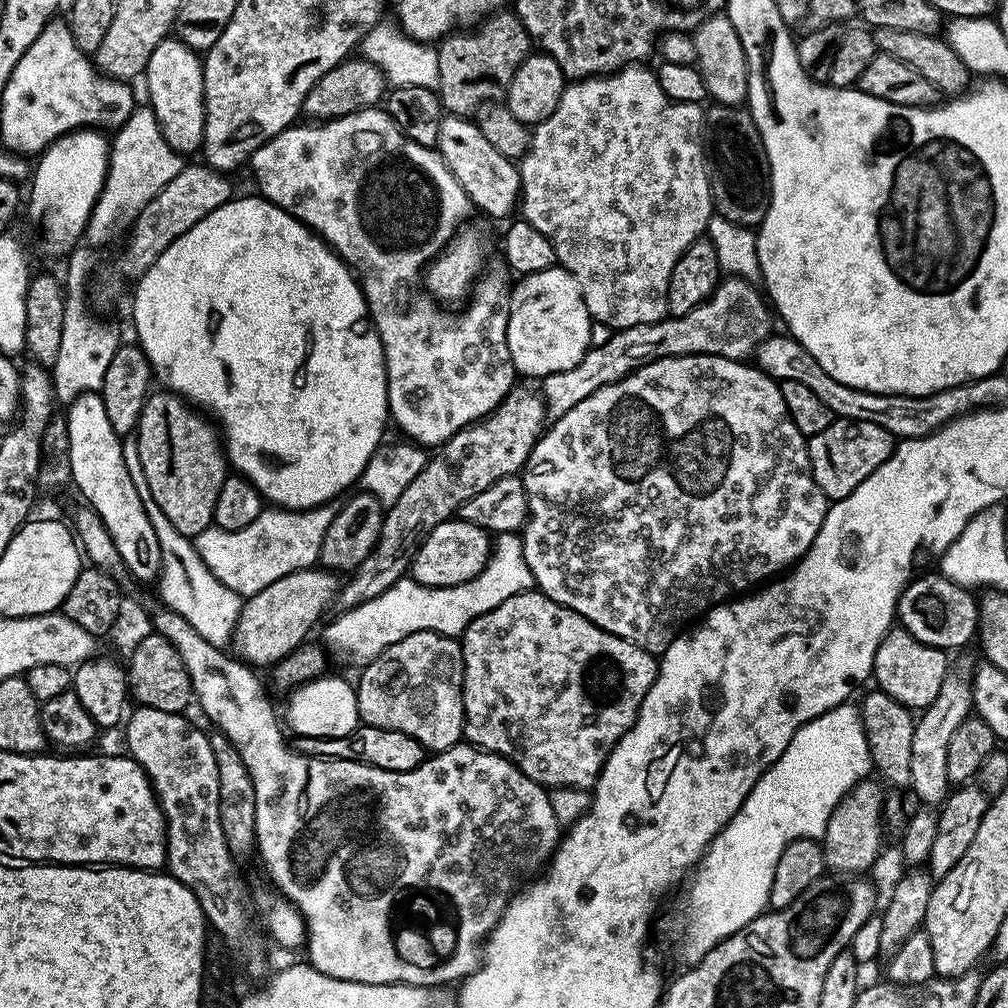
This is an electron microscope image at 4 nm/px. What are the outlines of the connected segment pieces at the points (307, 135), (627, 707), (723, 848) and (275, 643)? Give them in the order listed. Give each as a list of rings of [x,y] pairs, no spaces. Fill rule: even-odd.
[[[379,107],[364,108],[361,112],[346,114],[337,120],[300,122],[291,128],[282,130],[282,134],[270,138],[270,142],[263,144],[254,153],[250,161],[251,168],[253,174],[256,175],[256,184],[260,187],[259,195],[263,199],[269,200],[270,203],[277,204],[279,208],[286,210],[291,216],[301,220],[306,227],[311,228],[352,269],[356,279],[360,281],[360,289],[364,291],[364,301],[368,304],[369,317],[372,325],[376,327],[376,333],[380,335],[380,341],[384,347],[384,369],[388,375],[388,414],[391,423],[393,425],[396,423],[408,435],[405,437],[409,441],[421,446],[444,444],[451,436],[458,434],[458,430],[488,416],[504,401],[506,394],[517,387],[518,373],[510,358],[510,346],[508,345],[510,302],[514,287],[514,280],[509,269],[503,263],[497,262],[496,265],[493,263],[476,281],[470,293],[470,299],[459,310],[445,310],[433,297],[428,295],[427,291],[422,290],[422,273],[439,256],[440,251],[448,245],[448,241],[456,235],[456,231],[469,219],[468,208],[470,209],[466,190],[462,190],[458,178],[454,178],[454,174],[450,174],[450,166],[446,166],[446,162],[436,148],[418,146],[418,142],[406,138],[399,126],[388,117],[387,111],[381,110]]]
[[[539,590],[520,592],[514,598],[506,598],[502,606],[474,618],[470,626],[466,626],[462,637],[464,650],[464,735],[467,743],[485,751],[492,752],[495,756],[504,756],[526,778],[544,785],[545,789],[553,788],[582,788],[592,790],[596,787],[596,780],[600,776],[604,763],[608,760],[608,753],[614,750],[614,746],[634,726],[634,722],[640,713],[642,702],[650,690],[650,686],[656,681],[656,669],[658,660],[653,653],[642,650],[629,640],[610,634],[602,630],[594,622],[590,622],[582,614],[554,602]]]
[[[845,702],[839,704],[838,707],[831,708],[826,714],[822,714],[818,718],[814,718],[810,722],[806,722],[802,725],[798,730],[798,734],[794,734],[794,738],[790,738],[790,746],[786,746],[786,750],[778,758],[778,762],[774,762],[770,765],[762,774],[762,778],[758,778],[754,790],[750,790],[746,802],[734,814],[732,821],[713,838],[711,844],[708,845],[707,852],[700,857],[699,864],[696,865],[694,871],[691,873],[690,881],[692,880],[692,885],[688,888],[688,901],[685,902],[684,908],[678,909],[677,912],[673,914],[672,921],[668,924],[668,940],[672,943],[672,948],[676,951],[677,958],[681,960],[681,965],[691,966],[697,964],[718,942],[722,942],[730,934],[734,934],[738,930],[745,928],[749,922],[754,918],[758,918],[761,912],[768,908],[770,886],[774,882],[774,866],[778,866],[778,858],[782,858],[782,850],[786,850],[786,846],[790,846],[790,842],[794,842],[795,840],[820,840],[826,830],[826,822],[830,818],[834,806],[838,806],[838,802],[842,802],[842,798],[846,793],[848,793],[858,781],[865,779],[872,771],[870,750],[868,749],[866,734],[862,726],[860,710],[855,703]]]
[[[313,566],[286,574],[278,578],[278,582],[270,582],[266,590],[258,590],[258,594],[247,597],[234,633],[235,651],[239,659],[252,666],[279,664],[285,656],[309,639],[308,631],[319,622],[328,604],[330,608],[341,587],[342,580],[337,573]]]

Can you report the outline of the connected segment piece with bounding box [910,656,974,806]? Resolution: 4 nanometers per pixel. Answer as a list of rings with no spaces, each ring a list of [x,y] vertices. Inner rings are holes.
[[[960,656],[956,660],[955,657],[949,663],[946,678],[942,678],[942,690],[938,690],[938,698],[934,698],[932,705],[929,708],[923,709],[916,720],[916,725],[914,726],[914,743],[912,749],[910,749],[910,792],[913,792],[924,803],[921,805],[939,806],[948,797],[950,785],[948,783],[948,775],[946,774],[946,750],[950,750],[950,738],[954,738],[954,730],[958,730],[958,726],[962,726],[964,719],[970,715],[970,709],[973,707],[973,679],[974,663],[972,664],[971,658]]]

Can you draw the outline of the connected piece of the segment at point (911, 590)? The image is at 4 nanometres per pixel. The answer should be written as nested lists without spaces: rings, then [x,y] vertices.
[[[942,574],[936,576],[917,575],[900,595],[896,607],[899,627],[905,628],[918,642],[926,642],[935,648],[953,650],[973,642],[978,632],[980,611],[978,600],[969,589],[947,580]]]

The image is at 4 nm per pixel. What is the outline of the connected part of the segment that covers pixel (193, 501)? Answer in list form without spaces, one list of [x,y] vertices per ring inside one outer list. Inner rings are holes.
[[[171,390],[159,391],[153,391],[149,395],[136,424],[134,439],[138,446],[138,458],[142,458],[146,483],[150,485],[150,494],[154,494],[154,502],[162,506],[162,514],[170,518],[170,523],[177,528],[178,534],[195,538],[202,534],[202,530],[213,527],[214,502],[218,502],[218,490],[222,490],[222,482],[230,475],[230,465],[217,425],[183,396],[178,396]]]

